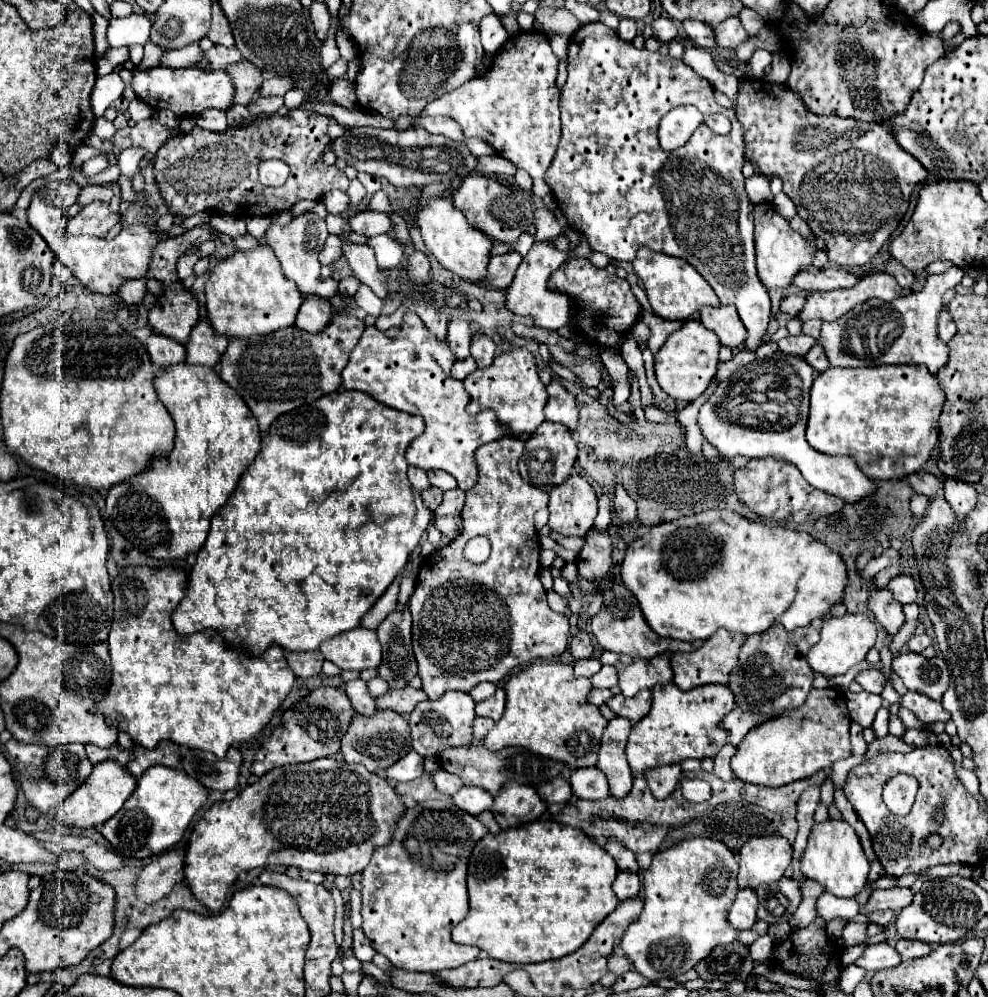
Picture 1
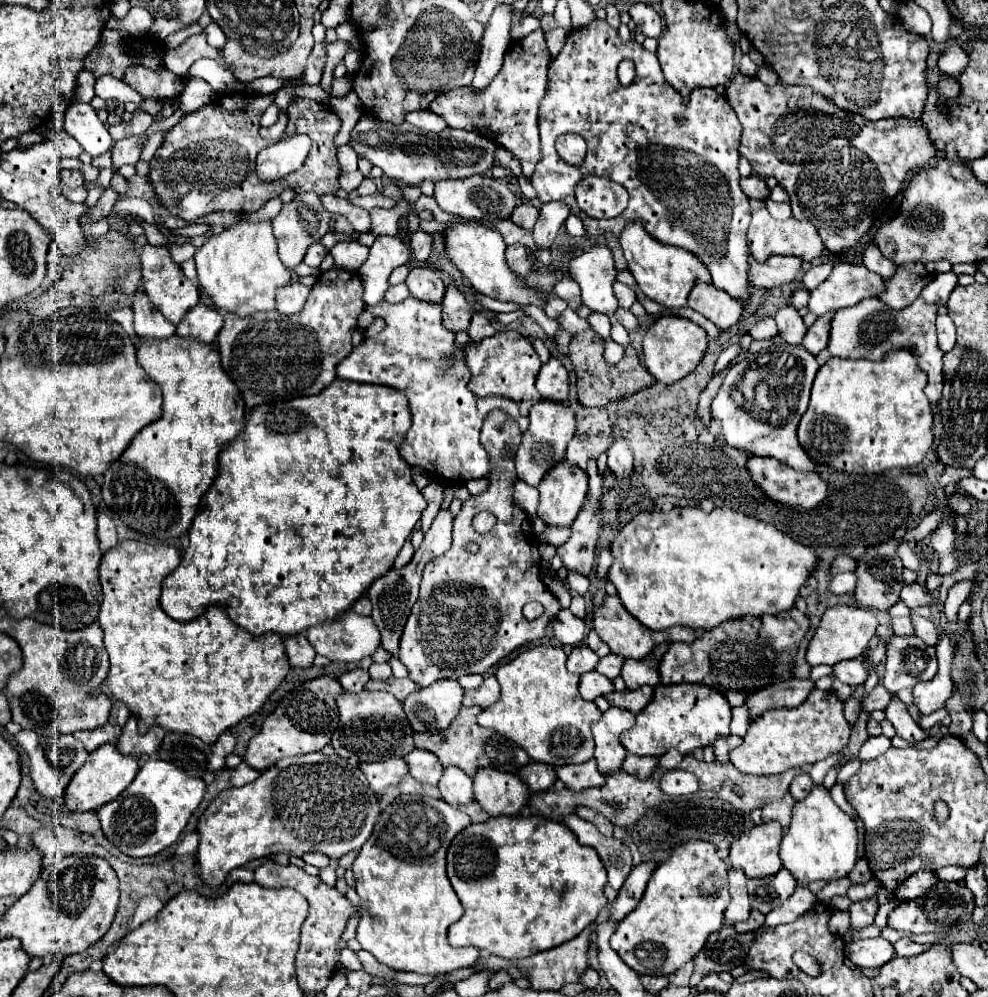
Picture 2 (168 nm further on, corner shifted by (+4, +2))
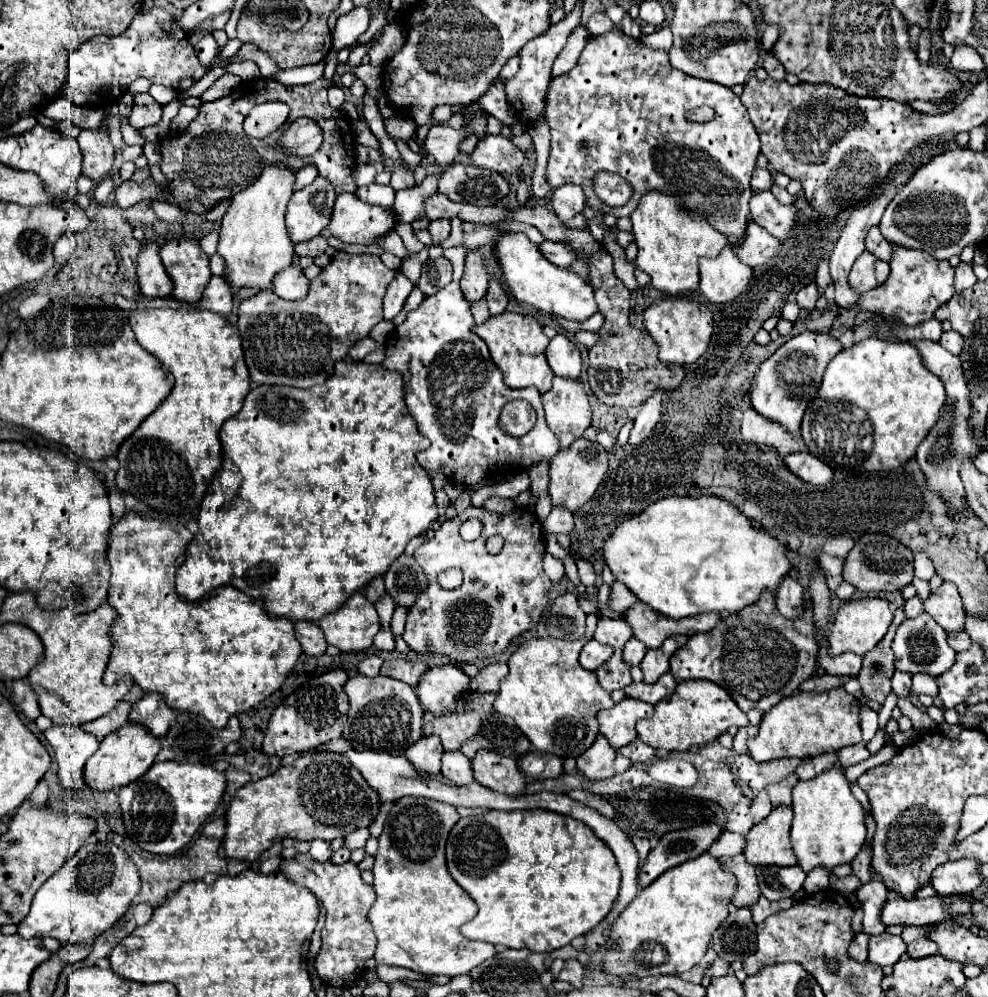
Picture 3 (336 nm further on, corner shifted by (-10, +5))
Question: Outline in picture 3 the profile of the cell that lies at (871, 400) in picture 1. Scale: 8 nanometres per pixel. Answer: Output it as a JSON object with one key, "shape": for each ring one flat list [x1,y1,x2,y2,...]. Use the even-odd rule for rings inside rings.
{"shape":[[869,338,853,344,847,350,841,350,825,370,823,382,817,396,809,404,801,436,813,456,829,464,833,470,863,470,863,472,891,472,907,464,917,446,927,438,931,428,937,424,939,414,945,406,945,388,939,376,935,376,925,364,919,350,907,342,885,342],[859,410,865,412,865,418,859,418]]}

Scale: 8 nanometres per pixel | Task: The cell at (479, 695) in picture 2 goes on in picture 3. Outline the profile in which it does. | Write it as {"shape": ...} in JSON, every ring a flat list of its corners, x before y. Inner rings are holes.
{"shape":[[491,664,481,668,481,672,471,680,473,692,499,692,501,680,509,674,507,664]]}

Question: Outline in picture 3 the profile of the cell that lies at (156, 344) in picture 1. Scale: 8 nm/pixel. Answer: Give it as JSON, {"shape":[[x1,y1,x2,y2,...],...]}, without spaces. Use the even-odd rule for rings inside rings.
{"shape":[[155,242,147,244,139,254,137,264,137,276,139,276,139,288,143,296,157,298,157,296,171,296,173,284,161,264,159,258,159,246]]}

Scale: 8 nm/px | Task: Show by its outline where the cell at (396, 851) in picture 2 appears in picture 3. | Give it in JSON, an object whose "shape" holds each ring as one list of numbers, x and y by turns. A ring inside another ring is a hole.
{"shape":[[401,798,391,806,391,812,385,820,383,834,379,836,379,848,373,864,373,888,377,894,375,906,369,912,369,920,373,924,373,932,377,936,375,960,379,964,403,966,421,974,447,974,459,976,467,974,471,968,479,966,483,960,495,956,495,946,487,942,471,942,461,936,459,926,469,922,477,914,477,904,473,898,451,878,447,872,445,860,445,844,449,832,459,822,459,812,443,802,429,798]]}

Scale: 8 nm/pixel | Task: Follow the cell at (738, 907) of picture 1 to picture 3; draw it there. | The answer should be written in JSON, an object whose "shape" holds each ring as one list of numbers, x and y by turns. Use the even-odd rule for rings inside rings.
{"shape":[[739,854,735,858,727,858,725,868,729,872,733,872,737,876,737,882,739,882,739,888,733,896,733,904,737,908,751,908,761,896,757,876,755,876,755,868,751,868,751,864,747,864,743,860,743,854]]}

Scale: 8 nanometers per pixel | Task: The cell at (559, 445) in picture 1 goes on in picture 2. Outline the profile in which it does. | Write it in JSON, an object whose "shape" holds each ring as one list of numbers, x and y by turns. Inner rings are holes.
{"shape":[[541,399,537,407,531,407,529,419,531,419,531,425,523,433,521,445,515,455,515,473,527,485,537,487,543,475,565,457,567,443,575,435,575,415,567,403,553,403,551,399]]}

